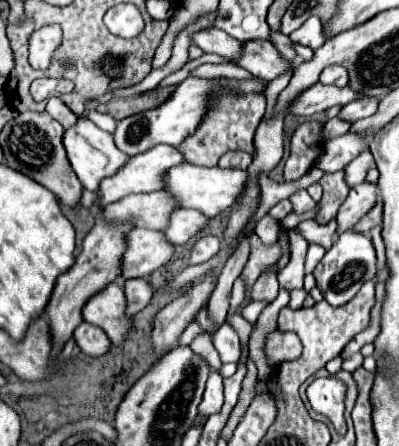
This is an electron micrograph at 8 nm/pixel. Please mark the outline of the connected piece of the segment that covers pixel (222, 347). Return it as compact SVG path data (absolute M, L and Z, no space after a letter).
M221 326L213 338L215 350L221 356L221 362L237 362L241 356L241 342L239 334L235 332L233 326Z

